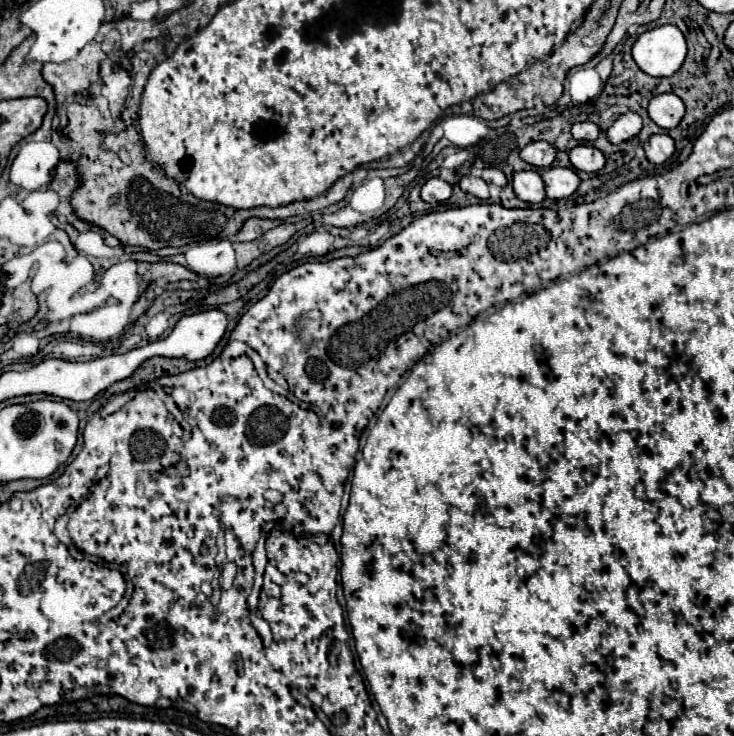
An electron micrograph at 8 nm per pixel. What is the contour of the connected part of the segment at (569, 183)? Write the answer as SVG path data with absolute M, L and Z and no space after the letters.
M550 167L550 169L542 171L542 179L544 179L548 199L570 197L580 185L578 175L566 167Z

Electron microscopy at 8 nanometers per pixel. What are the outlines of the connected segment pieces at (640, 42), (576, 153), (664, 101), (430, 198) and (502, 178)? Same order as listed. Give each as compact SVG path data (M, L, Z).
M676 25L648 29L632 45L632 57L646 75L670 77L684 63L686 39Z
M580 143L574 149L570 149L570 163L574 165L574 169L584 171L584 173L596 173L604 167L604 153L592 145Z
M674 93L656 95L648 105L648 117L662 129L674 129L684 117L684 103Z
M432 177L422 185L422 199L426 203L442 203L450 195L452 195L452 187L438 177Z
M488 167L488 169L484 169L482 171L482 179L488 183L488 185L496 185L496 187L506 187L506 175L500 171L500 169L496 169L496 167Z

